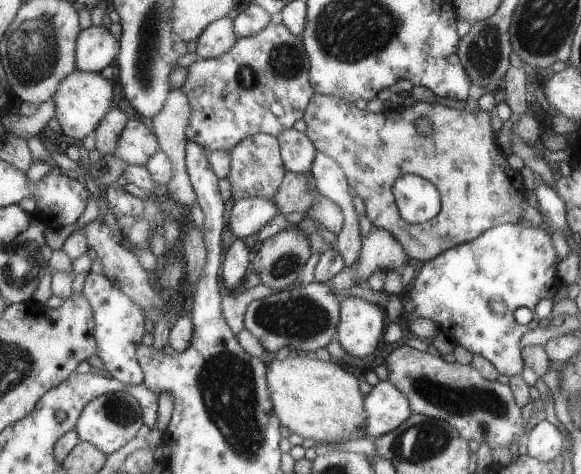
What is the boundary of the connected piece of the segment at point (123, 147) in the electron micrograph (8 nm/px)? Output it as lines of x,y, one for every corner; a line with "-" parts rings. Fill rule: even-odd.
129,119
120,134
115,152
127,164
145,166
160,149
160,140
140,119

